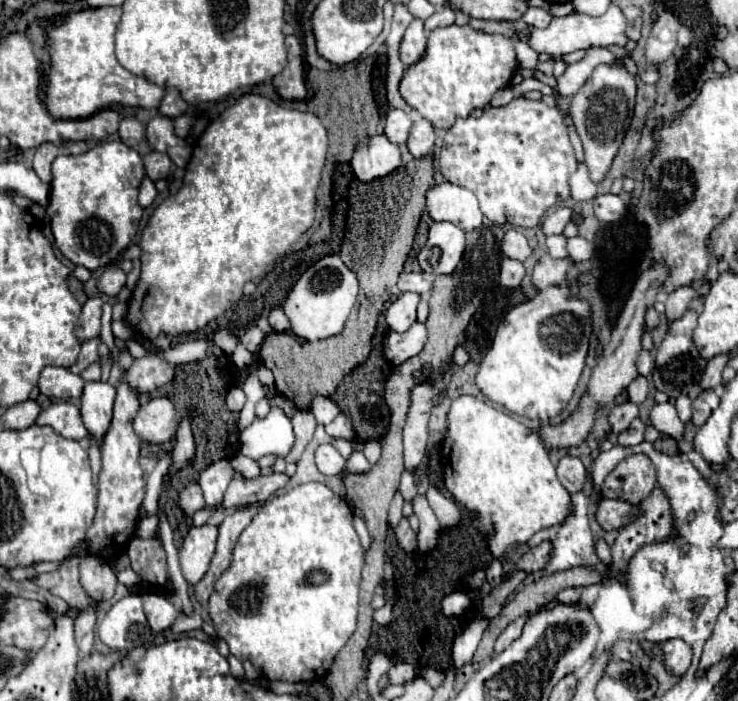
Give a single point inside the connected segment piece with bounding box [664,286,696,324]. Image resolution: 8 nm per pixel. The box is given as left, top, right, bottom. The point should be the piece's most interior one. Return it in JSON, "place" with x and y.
{"place":[677,303]}

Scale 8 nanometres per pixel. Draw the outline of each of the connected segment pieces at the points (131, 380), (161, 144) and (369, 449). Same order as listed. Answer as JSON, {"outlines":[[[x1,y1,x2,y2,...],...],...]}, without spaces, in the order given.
{"outlines":[[[146,356,134,360,130,370,124,376,124,382,136,394,148,394,174,378,174,366,162,362,158,356]],[[156,114,150,122,148,122,148,144,152,146,152,150,158,152,166,152,168,150,168,140,172,136,174,130,174,120,162,114]],[[368,440,368,442,364,444,364,456,368,458,370,464,376,464,376,462,380,460,380,442]]]}

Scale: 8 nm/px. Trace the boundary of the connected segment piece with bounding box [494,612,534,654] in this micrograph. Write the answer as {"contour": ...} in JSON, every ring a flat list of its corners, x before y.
{"contour":[[528,612,528,614,524,614,524,616,520,616,520,620,514,620,502,634,500,634,500,638,496,640,496,654,500,654,502,650,506,650,520,634,522,634,522,628,524,628,524,624,526,624,526,620,532,616,534,612]]}

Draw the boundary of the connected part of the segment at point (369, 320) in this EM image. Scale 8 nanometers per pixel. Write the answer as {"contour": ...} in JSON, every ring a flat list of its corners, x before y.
{"contour":[[420,158,412,164,412,170,402,168,372,182,360,182,354,178,348,186,348,218,340,258,352,268,352,272,356,272,360,294,358,310,348,318,344,330,318,342,300,342,290,332,272,332,264,338,260,356,264,366,274,374,276,392,294,400,298,410,310,410,314,396,332,396,344,376,360,366,372,350,378,316,390,298,390,288,396,284,408,252,412,250,416,226,426,206,424,194,434,184,432,158]]}

